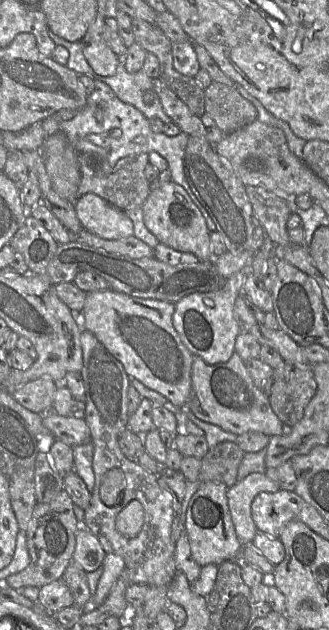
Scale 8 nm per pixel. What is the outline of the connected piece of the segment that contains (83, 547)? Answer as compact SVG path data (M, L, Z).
M79 527L72 556L74 563L89 573L102 566L105 556L98 538L86 527Z

